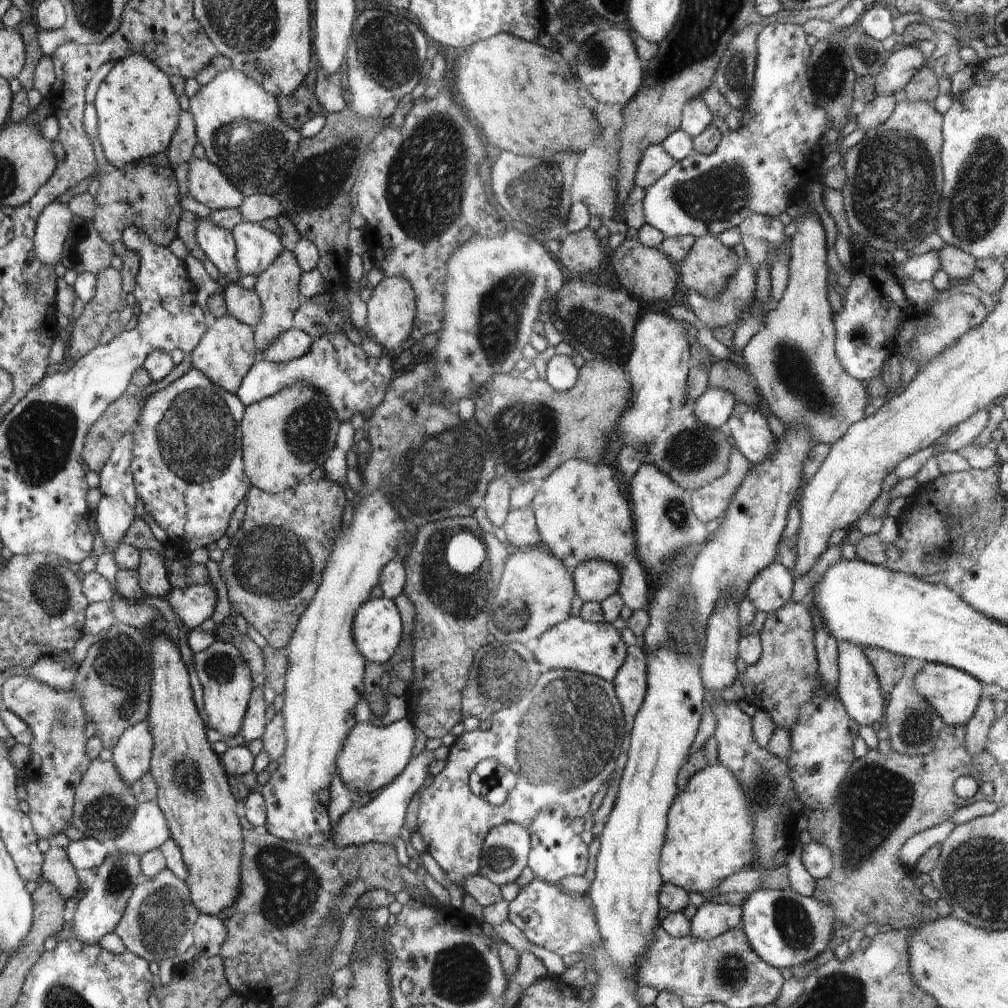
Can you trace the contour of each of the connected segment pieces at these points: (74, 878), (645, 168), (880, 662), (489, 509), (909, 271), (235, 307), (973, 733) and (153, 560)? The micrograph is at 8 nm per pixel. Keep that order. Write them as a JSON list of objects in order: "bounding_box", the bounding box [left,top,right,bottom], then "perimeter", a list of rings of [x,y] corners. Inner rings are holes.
[{"bounding_box":[42,843,80,898],"perimeter":[[[52,843],[45,852],[42,880],[52,883],[63,895],[63,898],[73,898],[78,894],[80,881],[68,858],[66,850]]]},{"bounding_box":[635,145,674,190],"perimeter":[[[651,145],[644,150],[635,177],[635,186],[644,190],[652,187],[674,164],[674,158],[661,145]]]},{"bounding_box":[863,647,907,696],"perimeter":[[[864,647],[863,652],[875,669],[881,690],[889,696],[904,675],[907,659],[904,656],[871,647]]]},{"bounding_box":[483,477,512,528],"perimeter":[[[501,477],[493,479],[487,487],[483,499],[483,508],[494,528],[503,527],[507,515],[511,512],[510,492],[512,488]]]},{"bounding_box":[891,251,940,284],"perimeter":[[[931,251],[924,255],[915,255],[900,264],[893,264],[891,269],[901,284],[909,277],[918,282],[928,282],[940,270],[939,252]]]},{"bounding_box":[222,282,263,326],"perimeter":[[[230,282],[222,294],[229,316],[246,322],[247,326],[257,326],[261,322],[263,309],[255,291],[245,290],[239,283]]]},{"bounding_box":[965,696,997,756],"perimeter":[[[983,696],[965,726],[965,748],[970,755],[976,756],[987,749],[987,735],[997,720],[992,698]]]},{"bounding_box":[137,549,172,598],"perimeter":[[[145,549],[139,553],[140,565],[137,572],[140,588],[146,597],[166,598],[172,587],[168,582],[163,553],[153,549]]]}]

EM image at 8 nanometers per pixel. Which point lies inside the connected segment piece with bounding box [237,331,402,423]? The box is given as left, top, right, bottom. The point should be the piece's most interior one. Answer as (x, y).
(354, 383)

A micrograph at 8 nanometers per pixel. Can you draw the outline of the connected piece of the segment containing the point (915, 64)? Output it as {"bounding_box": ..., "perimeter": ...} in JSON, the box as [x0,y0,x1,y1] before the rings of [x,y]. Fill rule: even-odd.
{"bounding_box":[875,46,927,95],"perimeter":[[[898,46],[875,77],[878,95],[893,95],[927,66],[924,54],[914,46]]]}

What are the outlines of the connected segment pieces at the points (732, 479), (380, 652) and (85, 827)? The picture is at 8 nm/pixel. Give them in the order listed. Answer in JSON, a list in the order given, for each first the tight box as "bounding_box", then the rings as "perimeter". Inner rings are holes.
[{"bounding_box":[691,438,752,525],"perimeter":[[[732,438],[727,440],[732,444],[728,471],[721,478],[691,492],[692,513],[704,525],[727,512],[734,494],[752,467],[738,451],[735,441]]]},{"bounding_box":[353,598,402,665],"perimeter":[[[372,598],[360,606],[353,623],[354,643],[360,655],[369,662],[383,665],[401,643],[402,619],[394,601]]]},{"bounding_box":[71,757,138,844],"perimeter":[[[97,757],[91,760],[88,771],[75,789],[71,824],[86,837],[110,844],[128,829],[137,809],[138,799],[133,796],[130,786],[123,782],[115,764],[112,761],[103,762]]]}]

